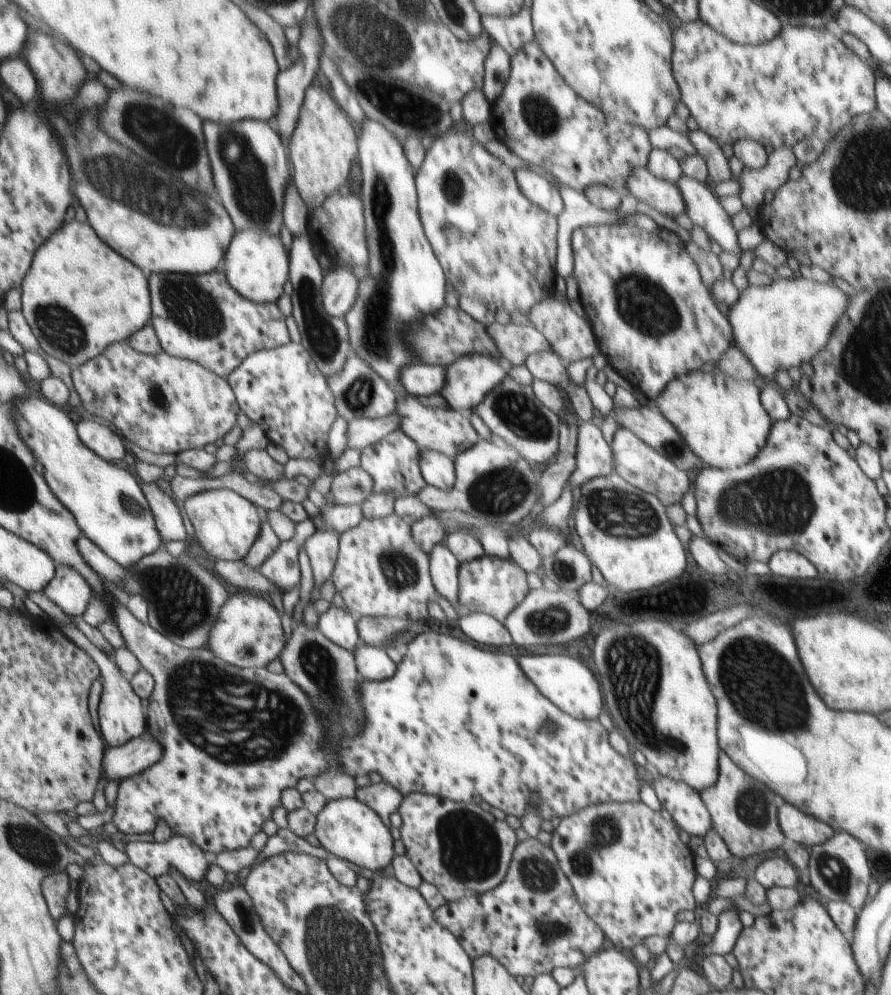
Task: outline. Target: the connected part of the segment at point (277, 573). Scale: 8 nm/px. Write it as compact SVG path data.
M308 517L298 524L296 536L290 542L283 541L280 548L261 566L260 570L284 593L294 590L302 582L301 550L318 531L316 520Z

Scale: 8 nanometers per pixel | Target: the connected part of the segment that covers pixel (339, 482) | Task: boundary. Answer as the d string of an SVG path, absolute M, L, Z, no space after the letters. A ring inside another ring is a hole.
M360 466L335 476L332 483L335 504L362 505L373 492L373 478Z

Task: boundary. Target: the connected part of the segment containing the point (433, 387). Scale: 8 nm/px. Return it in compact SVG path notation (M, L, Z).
M414 362L402 368L400 380L408 395L432 396L445 386L445 368Z

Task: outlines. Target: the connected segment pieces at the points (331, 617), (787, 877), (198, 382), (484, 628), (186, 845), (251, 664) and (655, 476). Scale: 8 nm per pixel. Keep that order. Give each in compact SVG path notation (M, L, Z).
M333 604L327 613L322 614L319 629L332 640L332 644L346 652L354 652L361 641L357 621L352 618L351 611L346 612Z
M784 858L762 860L755 870L754 878L767 890L772 887L794 887L798 872L786 864Z
M130 340L113 344L103 355L73 369L75 388L84 408L105 418L138 446L160 454L182 453L190 449L204 449L208 444L228 436L241 415L241 406L229 379L212 372L192 359L174 356L168 351L151 355L132 346Z
M462 611L458 619L460 630L478 644L510 646L513 643L513 638L504 622L496 620L496 617L490 616L488 613Z
M176 834L167 843L160 843L157 839L152 842L134 841L128 843L126 850L132 863L136 864L137 867L143 868L155 878L160 878L162 874L170 873L171 866L176 865L190 880L199 883L207 879L212 866L212 856L208 856L208 853L197 842Z
M258 592L231 596L224 605L220 618L213 628L208 647L220 658L236 666L249 669L268 667L271 662L280 658L290 644L280 610Z
M621 426L613 436L611 447L614 472L639 489L643 489L644 492L652 492L654 496L659 496L665 505L682 502L684 496L689 492L690 480L686 471L679 469L673 462L664 458L631 430Z

